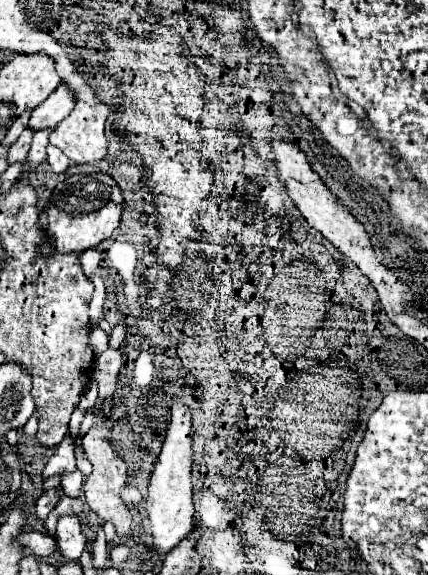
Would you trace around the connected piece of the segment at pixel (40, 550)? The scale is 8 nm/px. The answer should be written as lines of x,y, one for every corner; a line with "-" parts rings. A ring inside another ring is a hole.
41,531
23,533
17,539
19,539
19,545
27,547
37,559
45,559
45,557
49,557
49,555
53,555
57,551
55,539
49,537
47,533
41,533

